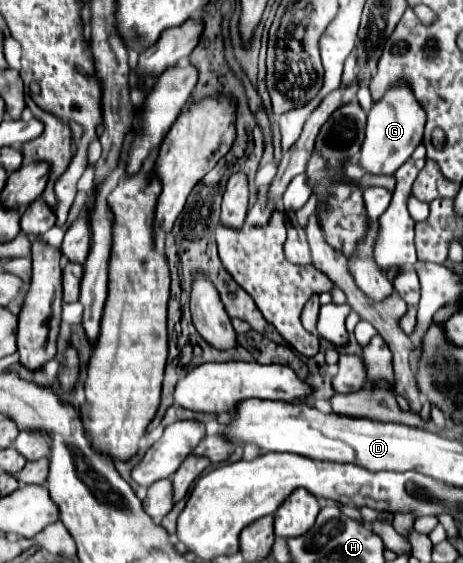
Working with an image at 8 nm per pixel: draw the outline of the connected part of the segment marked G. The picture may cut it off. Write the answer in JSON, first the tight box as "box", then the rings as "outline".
{"box":[360,85,424,175],"outline":[[[396,85],[392,93],[386,93],[368,113],[366,139],[360,149],[360,167],[366,173],[374,175],[394,175],[396,169],[410,159],[412,151],[420,145],[424,133],[424,109],[412,97],[412,91],[406,85]]]}

